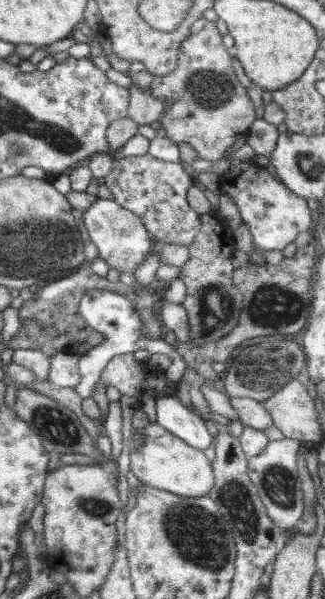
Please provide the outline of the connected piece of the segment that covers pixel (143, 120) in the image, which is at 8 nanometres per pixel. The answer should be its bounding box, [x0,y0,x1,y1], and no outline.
[127,85,164,125]

